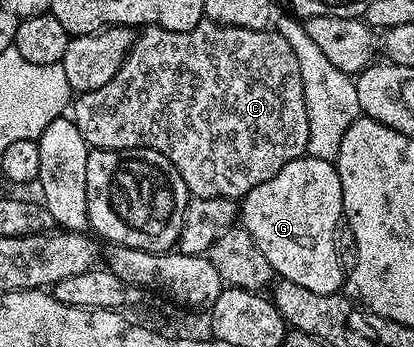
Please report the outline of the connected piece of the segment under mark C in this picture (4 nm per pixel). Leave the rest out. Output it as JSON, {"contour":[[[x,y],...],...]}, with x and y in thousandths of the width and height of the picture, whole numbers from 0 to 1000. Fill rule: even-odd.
{"contour":[[[488,61],[459,89],[406,89],[391,78],[348,81],[350,101],[333,98],[321,115],[321,138],[312,144],[312,161],[297,176],[287,210],[249,245],[249,256],[210,262],[184,277],[171,308],[176,357],[200,383],[217,427],[251,429],[258,435],[295,435],[297,429],[326,429],[329,424],[362,424],[384,441],[394,441],[432,487],[442,522],[452,533],[459,565],[473,571],[548,571],[580,576],[616,533],[635,533],[684,476],[729,455],[742,438],[742,395],[746,392],[746,352],[742,349],[742,303],[732,268],[732,210],[722,173],[713,167],[713,141],[693,130],[693,118],[667,84],[618,89],[616,84],[577,84],[551,78],[536,66],[507,66]]]}

